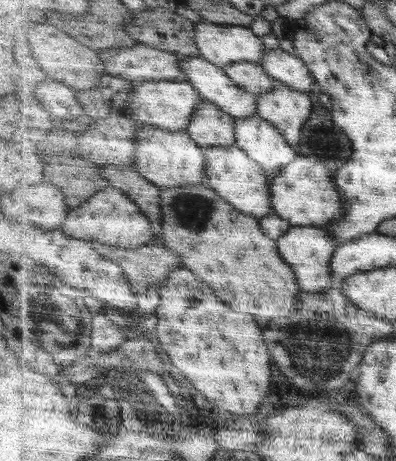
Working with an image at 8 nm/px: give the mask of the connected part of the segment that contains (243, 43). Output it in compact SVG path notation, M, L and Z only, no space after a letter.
M207 20L197 23L197 45L203 57L225 66L237 62L257 62L267 56L269 48L251 27L218 25Z

